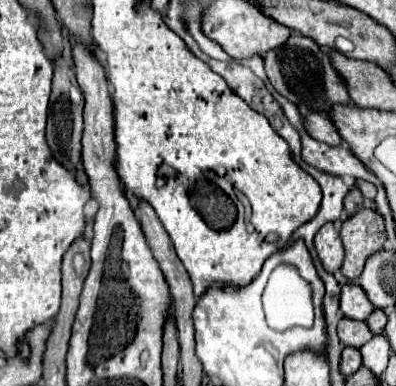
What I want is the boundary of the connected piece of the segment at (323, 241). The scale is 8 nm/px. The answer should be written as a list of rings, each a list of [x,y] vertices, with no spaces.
[[[328,222],[326,226],[322,226],[318,230],[318,234],[314,238],[314,246],[316,246],[316,252],[328,272],[334,274],[336,270],[340,270],[342,260],[344,260],[344,248],[342,248],[340,234],[332,222]]]

